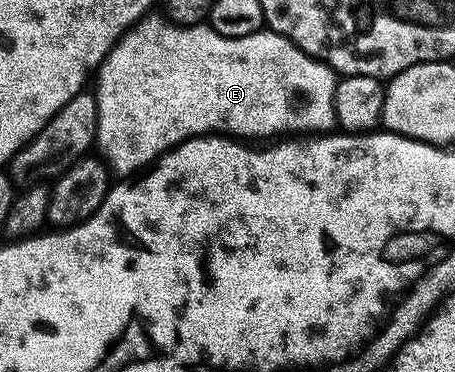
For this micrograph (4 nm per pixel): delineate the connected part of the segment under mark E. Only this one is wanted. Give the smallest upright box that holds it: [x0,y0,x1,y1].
[94,16,338,176]

